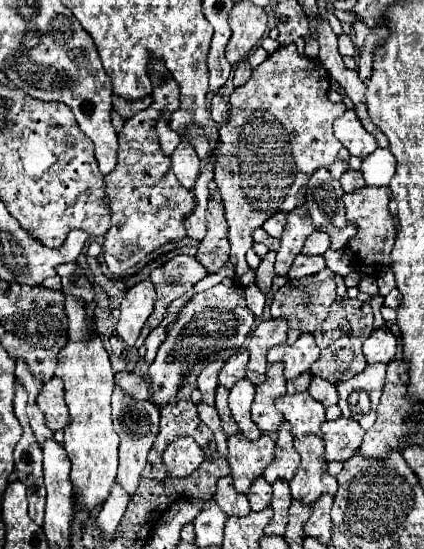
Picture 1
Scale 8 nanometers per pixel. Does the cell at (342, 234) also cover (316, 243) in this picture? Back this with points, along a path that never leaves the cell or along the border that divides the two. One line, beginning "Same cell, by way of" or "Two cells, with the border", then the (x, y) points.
Two cells, with the border (318, 228), (320, 231), (326, 232), (330, 236), (330, 248)

